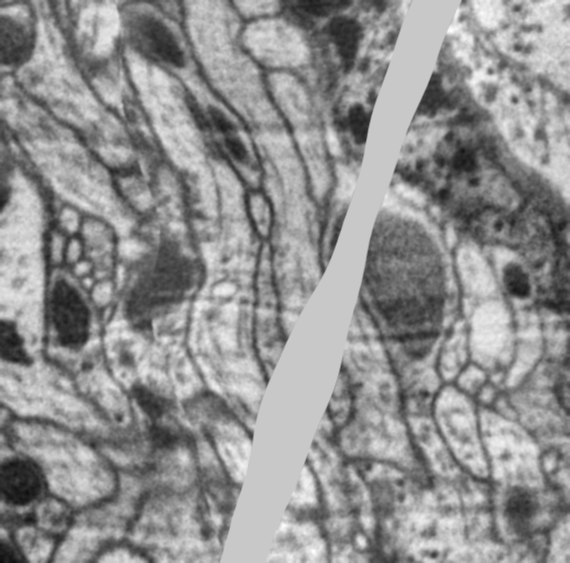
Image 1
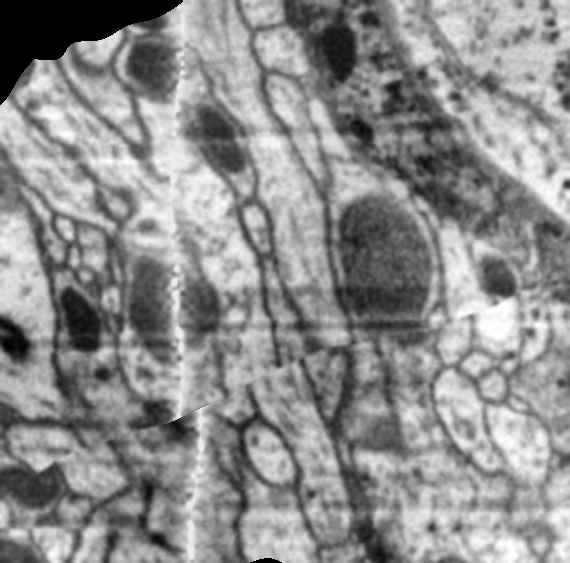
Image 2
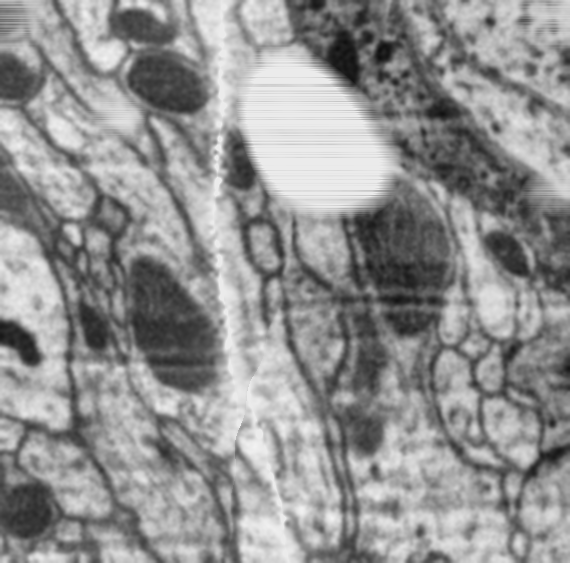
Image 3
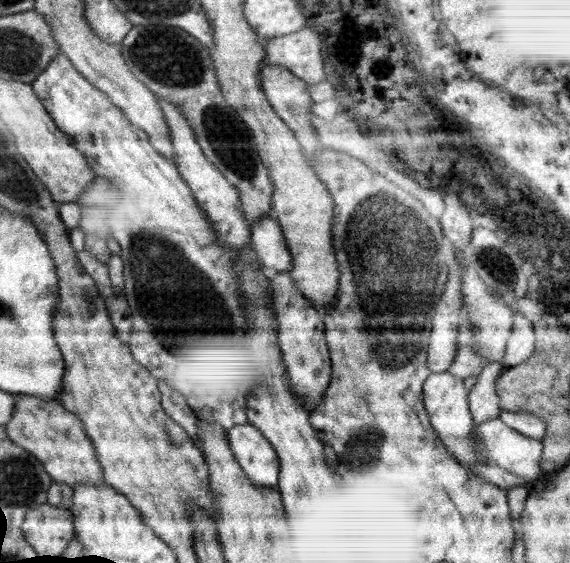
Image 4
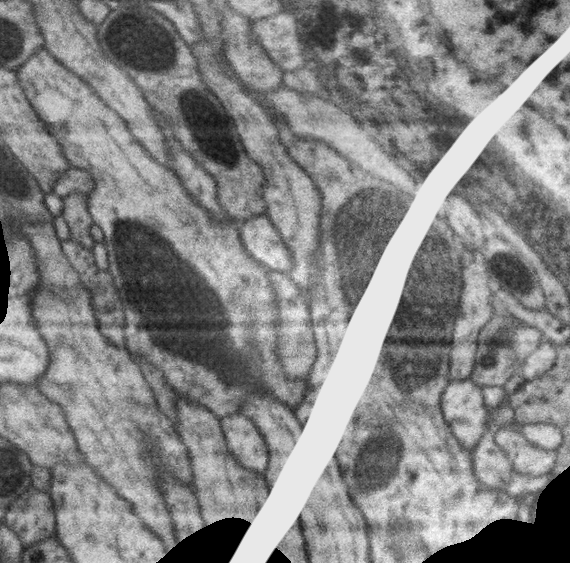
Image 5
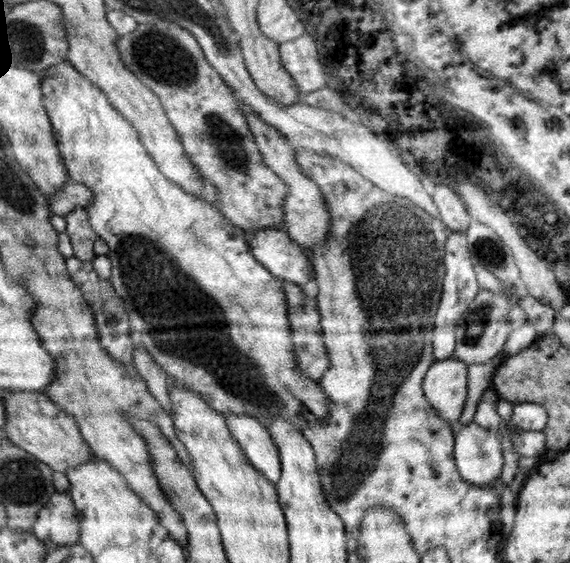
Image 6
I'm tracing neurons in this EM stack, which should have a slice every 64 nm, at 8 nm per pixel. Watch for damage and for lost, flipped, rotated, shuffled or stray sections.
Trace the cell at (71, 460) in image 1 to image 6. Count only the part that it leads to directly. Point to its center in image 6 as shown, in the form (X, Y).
(36, 424)

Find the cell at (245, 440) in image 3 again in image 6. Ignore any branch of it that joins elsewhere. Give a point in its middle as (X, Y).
(251, 435)

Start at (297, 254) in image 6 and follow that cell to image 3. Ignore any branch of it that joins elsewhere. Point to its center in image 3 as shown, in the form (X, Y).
(263, 243)

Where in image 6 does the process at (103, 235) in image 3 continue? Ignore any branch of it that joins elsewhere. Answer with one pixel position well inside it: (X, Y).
(82, 237)

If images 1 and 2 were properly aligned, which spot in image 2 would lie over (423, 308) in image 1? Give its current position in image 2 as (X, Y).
(404, 298)

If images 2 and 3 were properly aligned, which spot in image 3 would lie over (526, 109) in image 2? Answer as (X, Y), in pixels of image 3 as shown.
(529, 97)

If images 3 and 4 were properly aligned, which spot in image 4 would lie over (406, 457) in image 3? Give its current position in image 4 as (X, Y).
(406, 472)

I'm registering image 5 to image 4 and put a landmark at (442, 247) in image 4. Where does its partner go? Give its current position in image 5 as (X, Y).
(458, 257)

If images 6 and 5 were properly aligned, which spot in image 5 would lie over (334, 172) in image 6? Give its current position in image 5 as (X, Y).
(317, 158)

